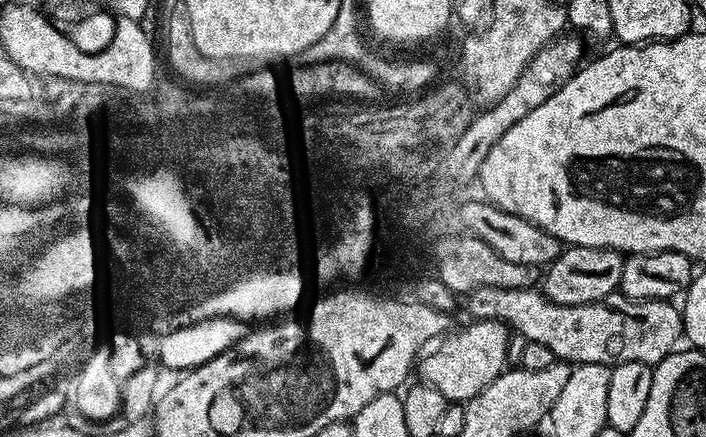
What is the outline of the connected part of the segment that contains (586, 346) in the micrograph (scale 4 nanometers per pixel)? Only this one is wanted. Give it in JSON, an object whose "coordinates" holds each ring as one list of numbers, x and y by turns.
{"coordinates":[[482,286,471,289,466,299,470,305,475,306,476,320,502,320,513,329,516,328,524,335,525,341,542,342,547,346,557,361,567,362,573,366,577,364,606,364,615,366,626,362,642,362,653,366,672,352,677,351,679,340,682,340,684,330,684,317,675,303,667,300,631,300,623,294,607,296,605,300,590,302,582,306,562,306,549,304,547,299,536,300,532,288,523,288,517,292,498,290,494,286]]}

